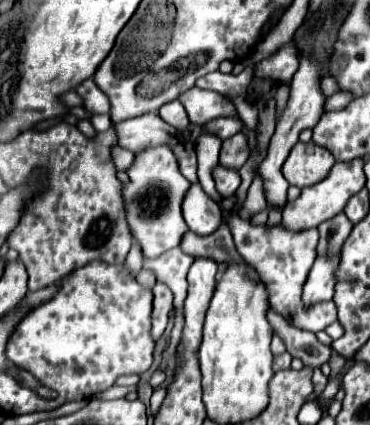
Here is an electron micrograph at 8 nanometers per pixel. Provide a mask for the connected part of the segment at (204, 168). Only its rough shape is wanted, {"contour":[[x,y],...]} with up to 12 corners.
{"contour":[[202,133],[196,141],[198,179],[216,201],[212,169],[218,163],[220,143],[216,135]]}

